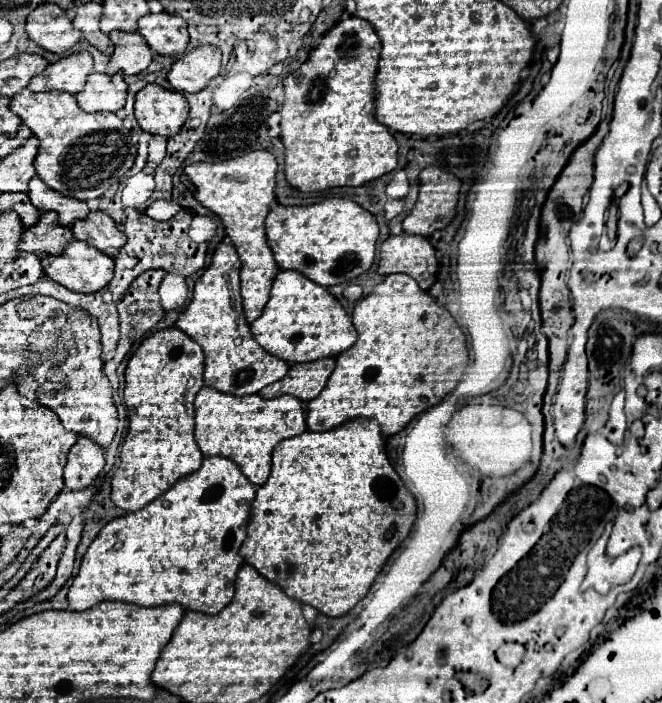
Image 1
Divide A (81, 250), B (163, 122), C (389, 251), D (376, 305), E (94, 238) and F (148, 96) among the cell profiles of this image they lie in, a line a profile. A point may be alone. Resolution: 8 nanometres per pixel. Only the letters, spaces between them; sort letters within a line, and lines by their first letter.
A
B F
C
D
E

